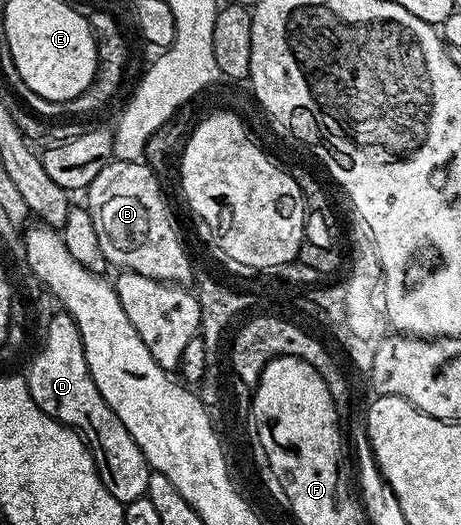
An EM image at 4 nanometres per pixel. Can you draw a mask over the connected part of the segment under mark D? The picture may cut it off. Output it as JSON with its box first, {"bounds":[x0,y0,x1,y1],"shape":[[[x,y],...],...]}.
{"bounds":[27,313,151,504],"shape":[[[68,313],[60,314],[50,317],[45,327],[45,340],[27,370],[29,392],[31,397],[35,397],[35,405],[39,405],[39,409],[66,427],[72,427],[84,439],[111,497],[123,504],[130,503],[148,492],[151,468],[139,445],[135,445],[135,437],[127,433],[123,421],[119,421],[111,405],[103,401],[103,393],[99,393],[99,385],[95,385],[91,369],[87,369],[87,353],[83,349],[79,325],[75,325]]]}

